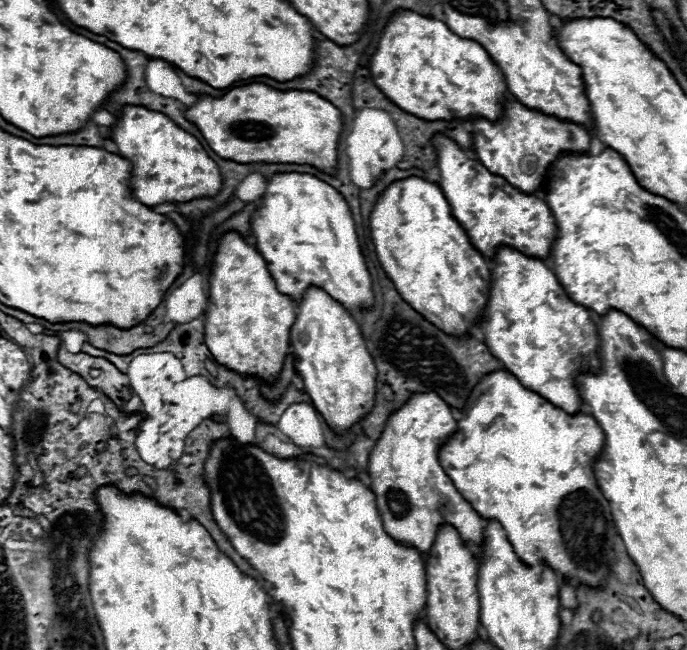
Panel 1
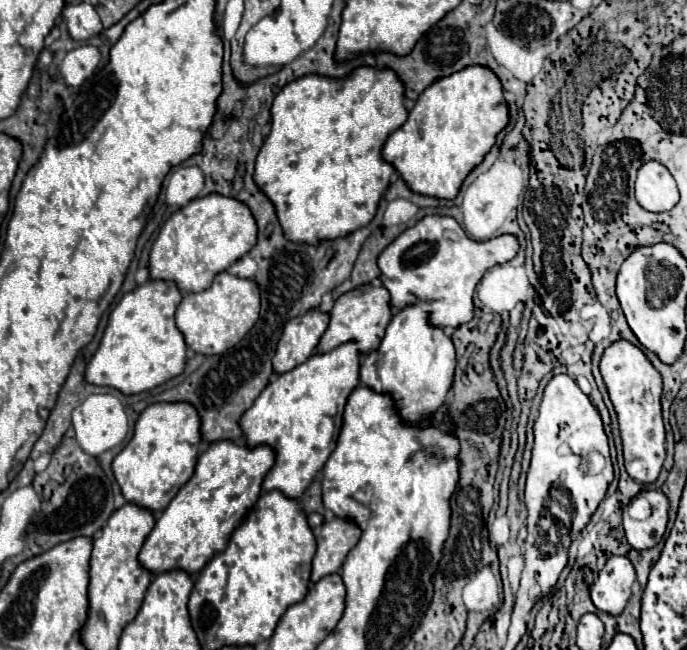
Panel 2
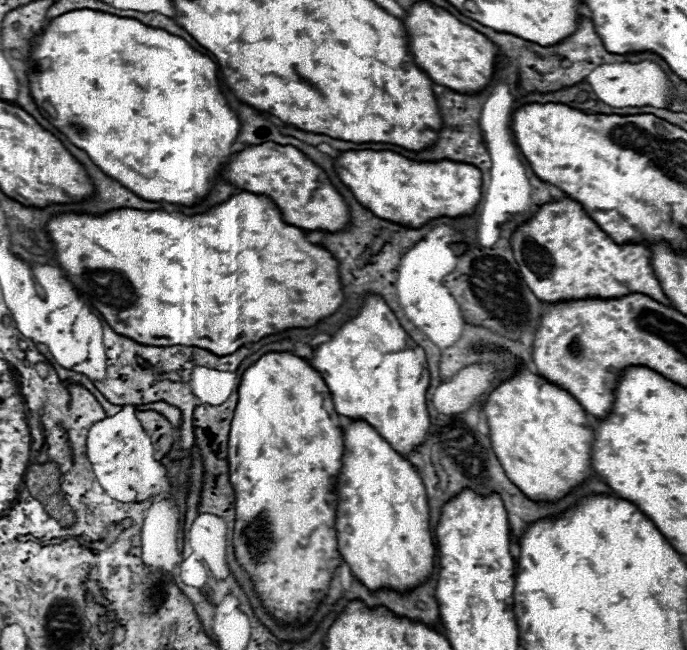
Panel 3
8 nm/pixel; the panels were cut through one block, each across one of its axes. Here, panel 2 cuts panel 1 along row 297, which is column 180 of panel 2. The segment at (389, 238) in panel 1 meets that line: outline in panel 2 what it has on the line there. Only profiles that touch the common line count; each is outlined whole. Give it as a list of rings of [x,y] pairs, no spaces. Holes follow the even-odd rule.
[[[190,402],[150,404],[140,414],[132,440],[112,462],[112,470],[124,498],[152,512],[162,512],[194,474],[200,440],[200,416]]]

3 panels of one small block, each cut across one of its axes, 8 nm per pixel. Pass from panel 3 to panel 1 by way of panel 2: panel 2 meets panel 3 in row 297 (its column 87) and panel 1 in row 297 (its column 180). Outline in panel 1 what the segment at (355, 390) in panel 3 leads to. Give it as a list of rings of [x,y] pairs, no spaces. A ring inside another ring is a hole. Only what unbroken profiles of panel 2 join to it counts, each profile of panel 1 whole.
[[[298,172],[274,174],[270,178],[270,182],[266,184],[266,192],[262,194],[262,204],[256,206],[256,210],[252,212],[250,224],[252,224],[252,236],[254,236],[256,250],[268,262],[266,266],[282,294],[288,294],[294,300],[300,300],[302,292],[310,284],[314,284],[318,288],[324,288],[348,312],[352,312],[356,306],[372,304],[372,300],[374,300],[372,278],[366,268],[364,256],[360,252],[354,220],[352,220],[350,208],[346,204],[346,198],[338,190],[334,190],[330,184],[320,180],[318,176],[298,174]]]

